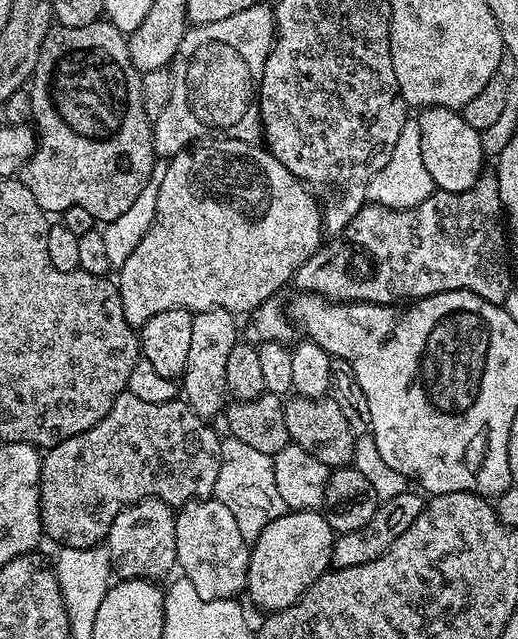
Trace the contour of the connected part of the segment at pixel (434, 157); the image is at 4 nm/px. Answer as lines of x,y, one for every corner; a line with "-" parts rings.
429,107
419,110
420,135
422,137
422,160
426,162
426,171
430,171
430,179
437,190
445,193
461,193
478,180
481,173
485,172
486,154
480,142
481,130
470,127
466,123
463,112
446,107

